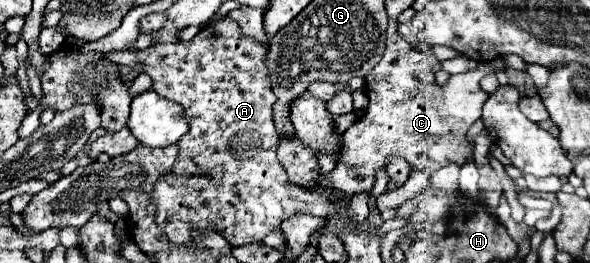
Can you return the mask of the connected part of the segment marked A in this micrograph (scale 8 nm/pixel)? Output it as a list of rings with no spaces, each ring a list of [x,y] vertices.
[[[226,16],[224,20],[220,22],[208,22],[190,42],[178,42],[178,44],[164,44],[164,46],[156,46],[156,48],[146,48],[142,52],[132,52],[132,50],[112,50],[112,52],[104,52],[102,56],[106,60],[110,60],[112,64],[134,64],[134,62],[142,62],[146,66],[146,74],[154,80],[154,92],[162,94],[164,98],[170,98],[178,104],[182,104],[184,112],[186,112],[186,118],[188,118],[188,124],[190,124],[190,130],[186,132],[186,136],[182,136],[182,140],[178,142],[178,158],[170,170],[170,178],[166,180],[158,180],[154,184],[154,190],[152,190],[152,202],[156,206],[156,224],[162,228],[162,232],[168,236],[170,242],[174,244],[182,244],[182,246],[190,246],[190,242],[200,236],[204,230],[210,230],[210,232],[216,232],[220,234],[222,238],[228,240],[230,246],[244,246],[244,244],[252,244],[252,242],[260,242],[264,240],[266,234],[270,234],[274,228],[278,228],[286,218],[298,214],[298,212],[306,212],[306,214],[312,214],[312,216],[336,216],[340,212],[340,206],[342,206],[342,214],[346,210],[346,200],[342,202],[332,202],[332,198],[328,194],[324,194],[320,188],[316,190],[306,190],[306,188],[298,188],[296,184],[290,184],[284,168],[280,166],[280,162],[276,160],[276,146],[278,146],[278,132],[276,132],[276,126],[274,126],[274,120],[272,120],[272,106],[276,102],[276,96],[272,94],[272,88],[270,88],[270,78],[268,78],[268,70],[266,70],[266,46],[260,44],[258,40],[254,38],[248,38],[240,32],[240,28]]]

